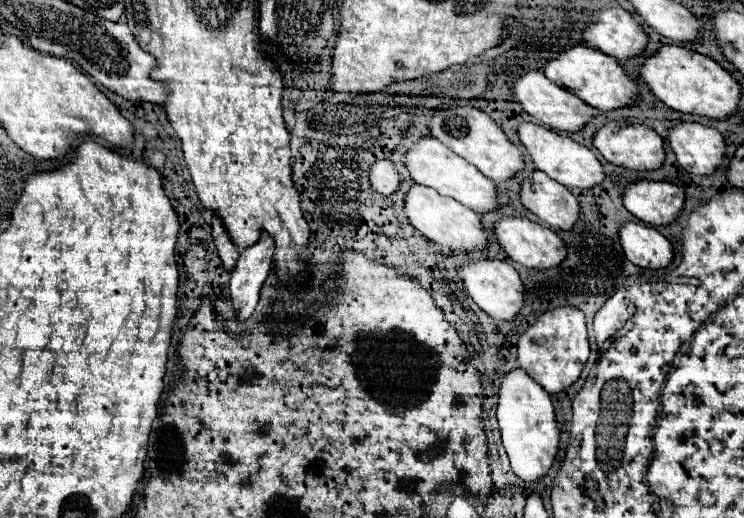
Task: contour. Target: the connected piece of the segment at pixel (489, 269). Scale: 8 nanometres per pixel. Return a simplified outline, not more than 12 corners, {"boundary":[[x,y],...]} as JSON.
{"boundary":[[510,263],[460,267],[470,297],[492,319],[512,321],[524,283]]}

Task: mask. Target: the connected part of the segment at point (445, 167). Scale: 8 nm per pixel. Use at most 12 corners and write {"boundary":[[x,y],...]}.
{"boundary":[[434,137],[414,141],[416,183],[476,213],[498,209],[496,183]]}

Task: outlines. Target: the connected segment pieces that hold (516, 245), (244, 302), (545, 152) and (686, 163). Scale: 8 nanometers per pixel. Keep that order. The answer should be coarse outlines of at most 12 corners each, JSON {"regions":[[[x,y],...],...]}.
{"regions":[[[504,217],[496,237],[524,267],[552,269],[566,243],[548,227]],[[274,239],[240,253],[230,273],[230,301],[246,321],[272,269]],[[548,127],[518,137],[534,165],[564,187],[604,181],[598,157]],[[700,123],[670,131],[678,163],[712,175],[726,155],[724,137]]]}

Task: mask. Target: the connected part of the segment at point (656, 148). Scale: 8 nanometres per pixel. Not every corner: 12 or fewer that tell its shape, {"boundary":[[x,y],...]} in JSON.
{"boundary":[[604,125],[594,147],[612,165],[656,171],[662,137],[644,125]]}

